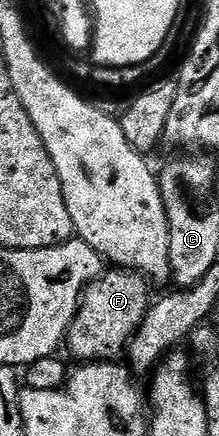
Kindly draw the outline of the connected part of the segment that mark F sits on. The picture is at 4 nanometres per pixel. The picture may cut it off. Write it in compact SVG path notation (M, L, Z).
M112 267L97 281L85 285L80 306L68 328L66 349L80 363L112 363L125 356L132 337L138 331L154 294L148 290L149 278L132 269Z

